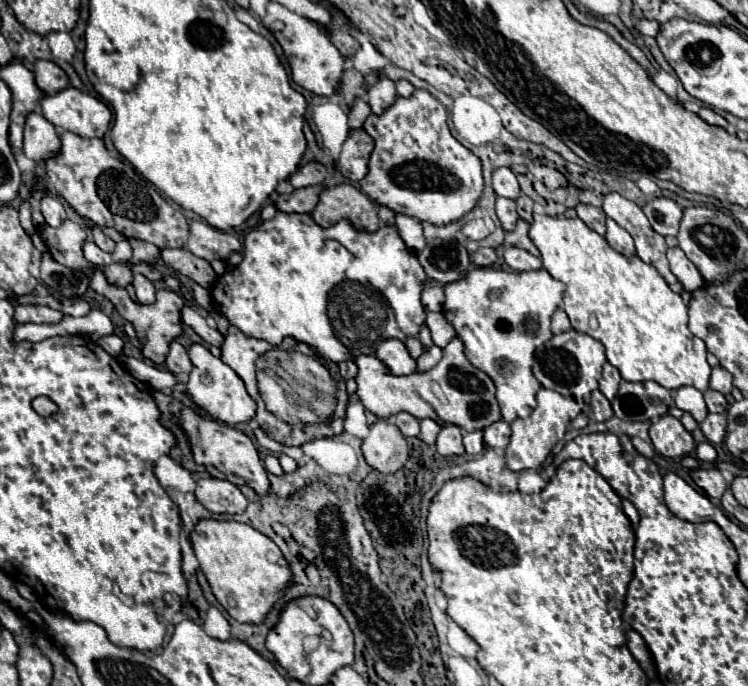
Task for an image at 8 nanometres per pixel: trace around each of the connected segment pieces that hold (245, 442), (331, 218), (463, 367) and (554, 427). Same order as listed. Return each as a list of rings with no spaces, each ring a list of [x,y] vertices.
[[[188,407],[180,411],[180,421],[182,421],[182,427],[184,427],[188,439],[190,439],[196,463],[212,469],[212,473],[218,471],[222,475],[222,479],[226,479],[234,485],[248,485],[258,495],[268,493],[268,475],[266,475],[266,469],[264,469],[250,437],[246,437],[238,429],[232,429],[230,425],[200,417],[194,409],[188,409]]]
[[[350,183],[324,189],[316,209],[312,211],[312,219],[320,227],[332,227],[340,219],[352,221],[356,229],[376,231],[380,227],[376,203]]]
[[[452,339],[444,347],[442,361],[432,371],[422,373],[422,375],[414,373],[408,377],[388,377],[388,373],[384,373],[384,365],[380,365],[380,361],[376,361],[374,355],[358,355],[354,357],[354,363],[358,367],[356,395],[360,403],[380,419],[388,419],[400,411],[406,411],[418,421],[422,421],[422,419],[428,419],[428,413],[432,407],[438,419],[444,423],[458,425],[464,431],[484,429],[502,419],[498,401],[494,397],[496,387],[486,373],[478,371],[464,357],[462,349],[464,349],[462,341]]]
[[[540,389],[536,395],[536,407],[526,419],[514,419],[510,423],[512,435],[510,443],[506,447],[506,465],[510,471],[524,471],[524,469],[538,469],[552,447],[561,440],[568,427],[568,423],[580,413],[580,407],[576,401],[560,397],[560,393],[550,391],[550,389]]]

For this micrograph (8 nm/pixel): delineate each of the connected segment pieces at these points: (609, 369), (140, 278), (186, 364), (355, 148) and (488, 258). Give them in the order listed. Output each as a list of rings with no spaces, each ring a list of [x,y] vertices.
[[[610,363],[603,365],[602,379],[600,379],[600,391],[602,391],[610,401],[612,401],[614,395],[618,393],[620,381],[622,381],[620,371],[618,371],[614,365],[610,365]]]
[[[136,273],[136,275],[134,275],[134,281],[132,281],[132,287],[134,287],[136,297],[138,297],[138,301],[140,301],[142,305],[156,301],[156,287],[154,287],[154,283],[148,281],[144,275]]]
[[[172,341],[170,343],[170,353],[164,361],[166,369],[172,371],[172,373],[190,373],[192,371],[192,363],[190,363],[190,357],[188,357],[188,351],[178,343],[178,341]]]
[[[364,129],[350,131],[350,135],[342,147],[340,159],[338,159],[340,173],[346,179],[358,183],[364,177],[364,173],[368,173],[370,153],[372,153],[372,137],[368,137],[364,133]]]
[[[480,247],[476,253],[470,255],[470,261],[478,267],[490,267],[494,261],[496,261],[496,251],[494,249],[486,249],[486,247]]]

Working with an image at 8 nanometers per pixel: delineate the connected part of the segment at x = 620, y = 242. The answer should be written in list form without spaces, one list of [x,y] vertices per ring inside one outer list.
[[[608,219],[606,221],[606,241],[610,243],[612,249],[616,249],[618,253],[622,253],[624,257],[632,257],[636,255],[636,249],[634,249],[634,241],[630,237],[628,231],[624,231],[616,221]]]

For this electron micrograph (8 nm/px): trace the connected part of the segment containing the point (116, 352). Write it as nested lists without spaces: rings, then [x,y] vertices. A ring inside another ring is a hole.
[[[116,335],[102,337],[97,343],[113,357],[118,357],[123,352],[124,342]]]

